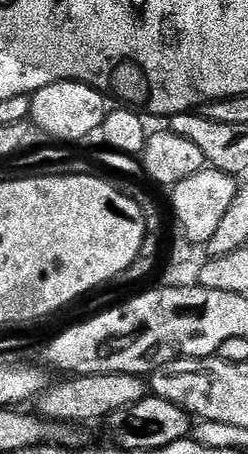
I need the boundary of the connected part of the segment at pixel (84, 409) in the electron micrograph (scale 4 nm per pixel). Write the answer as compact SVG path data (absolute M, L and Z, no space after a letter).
M83 374L62 380L59 386L51 385L36 399L37 413L59 424L94 422L97 418L109 419L112 412L127 410L129 406L147 397L148 386L137 374Z

